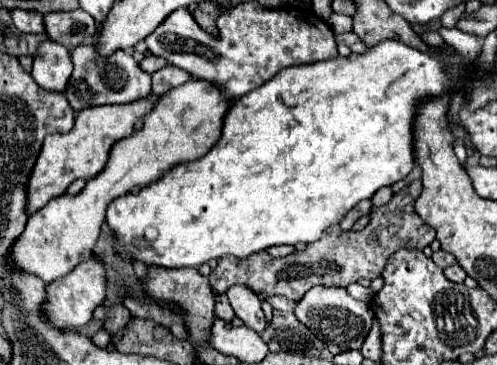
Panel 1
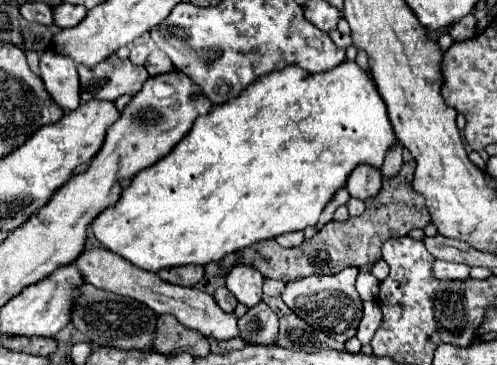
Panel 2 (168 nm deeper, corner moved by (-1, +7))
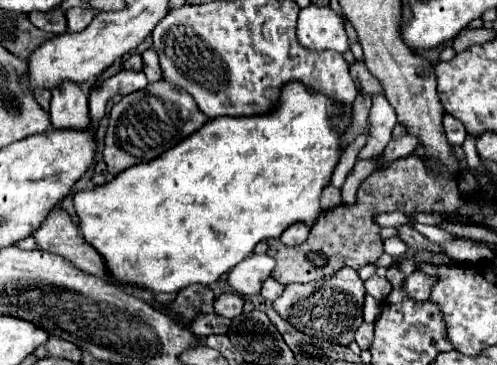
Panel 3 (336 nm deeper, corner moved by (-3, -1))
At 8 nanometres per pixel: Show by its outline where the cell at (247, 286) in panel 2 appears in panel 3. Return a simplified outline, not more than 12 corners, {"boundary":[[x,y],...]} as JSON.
{"boundary":[[252,254],[228,274],[244,298],[260,294],[274,264],[268,254]]}

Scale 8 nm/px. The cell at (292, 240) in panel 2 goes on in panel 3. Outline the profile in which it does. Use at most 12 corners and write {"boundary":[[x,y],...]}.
{"boundary":[[294,224],[280,242],[286,246],[300,246],[308,238],[310,228]]}

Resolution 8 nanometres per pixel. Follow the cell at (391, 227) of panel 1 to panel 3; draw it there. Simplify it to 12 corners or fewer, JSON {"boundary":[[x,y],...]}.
{"boundary":[[410,154],[324,210],[302,246],[266,240],[272,278],[324,280],[384,254],[378,214],[454,214],[456,182]]}

